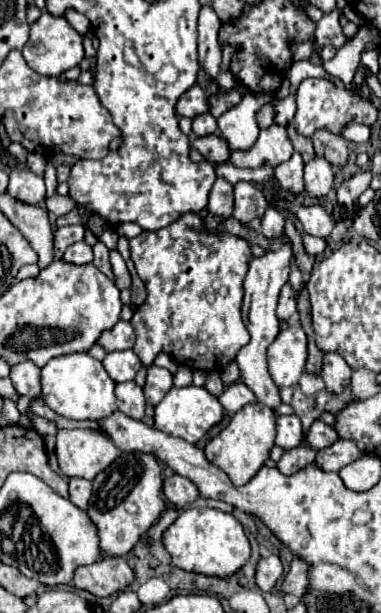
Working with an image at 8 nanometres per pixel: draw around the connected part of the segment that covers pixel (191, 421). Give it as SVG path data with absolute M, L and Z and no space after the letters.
M185 386L185 388L171 388L171 392L155 406L153 426L157 430L163 430L165 434L171 434L175 438L183 438L183 440L195 444L221 418L223 418L223 406L219 404L219 400L215 396L211 396L205 388Z

